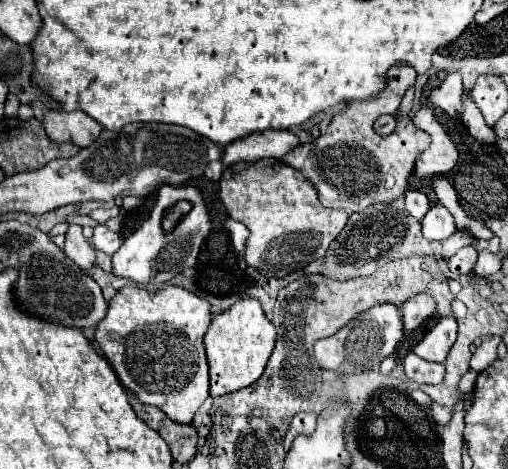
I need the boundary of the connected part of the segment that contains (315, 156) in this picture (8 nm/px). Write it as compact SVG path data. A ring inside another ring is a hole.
M397 62L387 72L387 88L383 94L363 102L347 102L347 106L333 116L325 134L285 154L283 162L297 168L313 182L323 206L353 214L363 212L373 204L393 202L405 194L407 178L413 172L413 162L429 146L429 136L415 128L409 116L399 116L401 98L405 90L415 84L415 76L417 72L411 66ZM381 114L397 116L397 128L389 136L379 136L373 130L373 124Z

